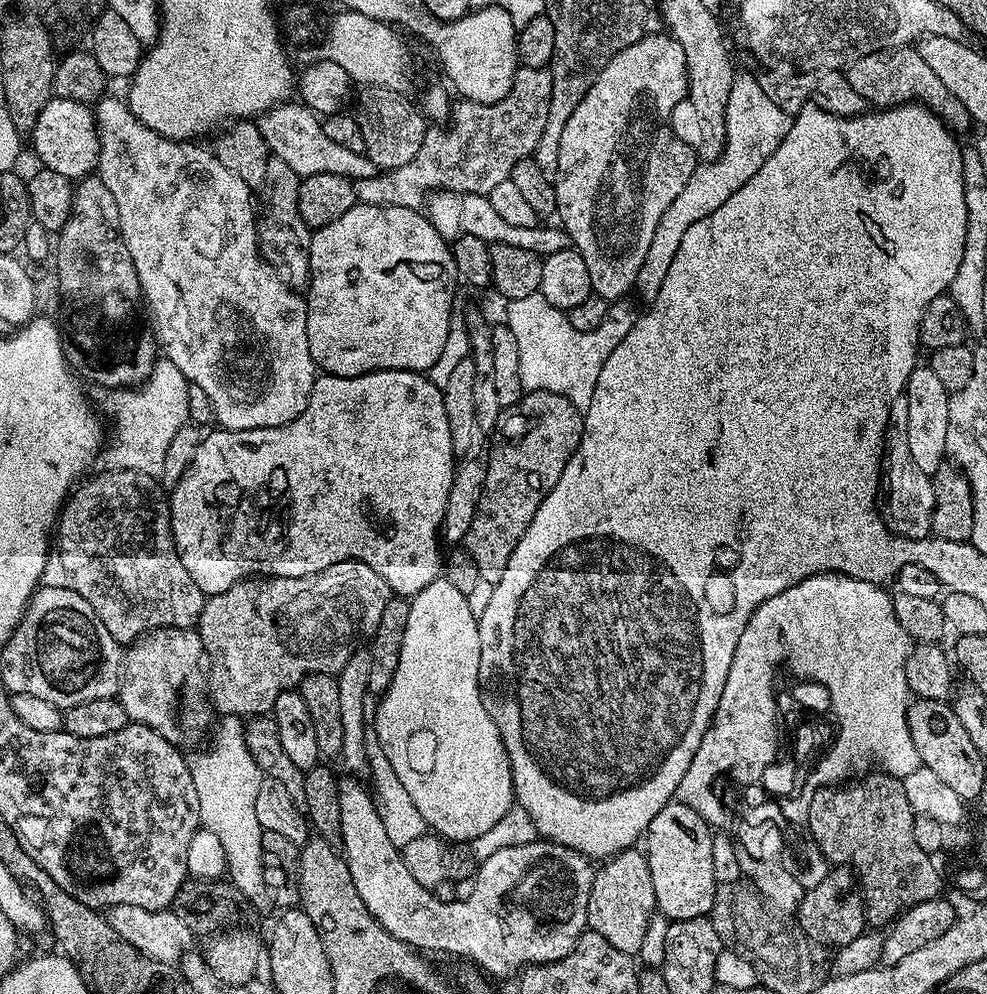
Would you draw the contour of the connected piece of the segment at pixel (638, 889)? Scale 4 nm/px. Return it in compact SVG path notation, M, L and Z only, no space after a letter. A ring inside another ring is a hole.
M633 846L617 856L609 856L595 869L588 903L588 928L602 934L610 946L631 957L642 950L646 926L650 926L650 918L658 912L654 882L650 879L650 862L647 855L638 849Z

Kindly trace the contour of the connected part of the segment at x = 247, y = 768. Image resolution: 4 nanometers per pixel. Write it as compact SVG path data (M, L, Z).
M238 716L223 717L215 725L216 741L212 748L205 747L205 752L197 751L196 757L191 757L190 767L194 778L194 790L198 790L198 814L203 828L210 830L210 834L218 837L222 842L222 850L228 859L226 874L231 878L233 889L244 899L244 897L258 910L268 910L271 907L269 895L265 893L265 882L262 879L262 834L264 829L258 822L256 803L258 802L258 790L262 779L259 766L247 749L245 732L245 721Z

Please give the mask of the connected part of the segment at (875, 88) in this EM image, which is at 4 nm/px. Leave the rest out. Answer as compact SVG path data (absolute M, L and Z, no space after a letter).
M912 46L887 48L874 54L866 54L848 65L846 75L850 86L858 90L865 105L877 109L895 108L898 104L922 104L929 112L940 117L953 133L961 134L970 128L970 119L966 106L946 90L946 86L934 75L934 70L926 66L922 54Z

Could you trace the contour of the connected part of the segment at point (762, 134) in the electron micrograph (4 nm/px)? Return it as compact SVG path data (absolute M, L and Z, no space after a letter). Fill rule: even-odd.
M737 75L736 80L730 86L730 98L724 107L726 110L726 146L724 153L716 160L701 163L692 171L690 182L682 186L678 198L670 202L666 214L662 214L662 222L658 222L658 230L654 230L654 239L650 242L650 250L646 250L646 262L636 275L635 291L640 292L644 302L651 302L658 298L658 290L662 290L662 282L666 279L666 270L670 270L670 262L674 262L674 254L678 254L678 242L682 242L682 234L698 222L698 218L706 218L711 212L718 210L730 194L734 194L778 150L782 138L790 130L793 117L782 110L782 106L774 106L774 102L768 97L759 79L755 75Z

